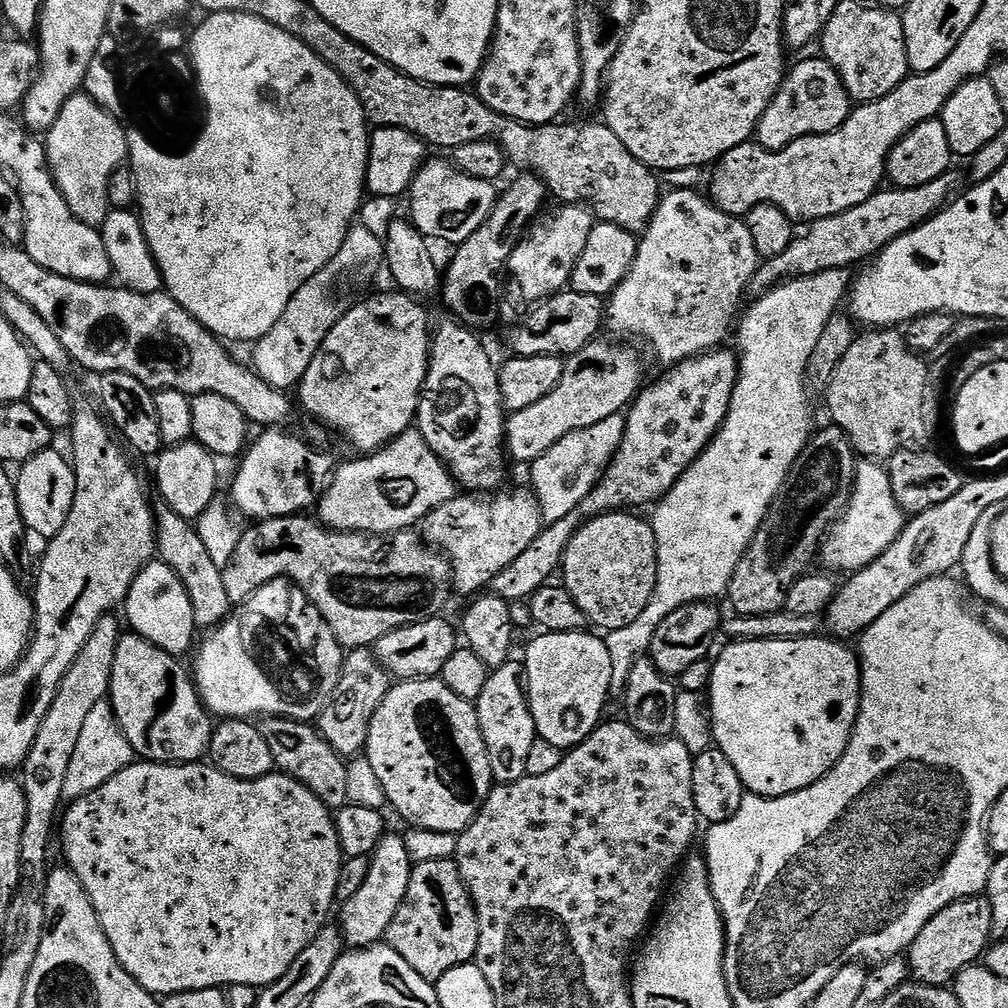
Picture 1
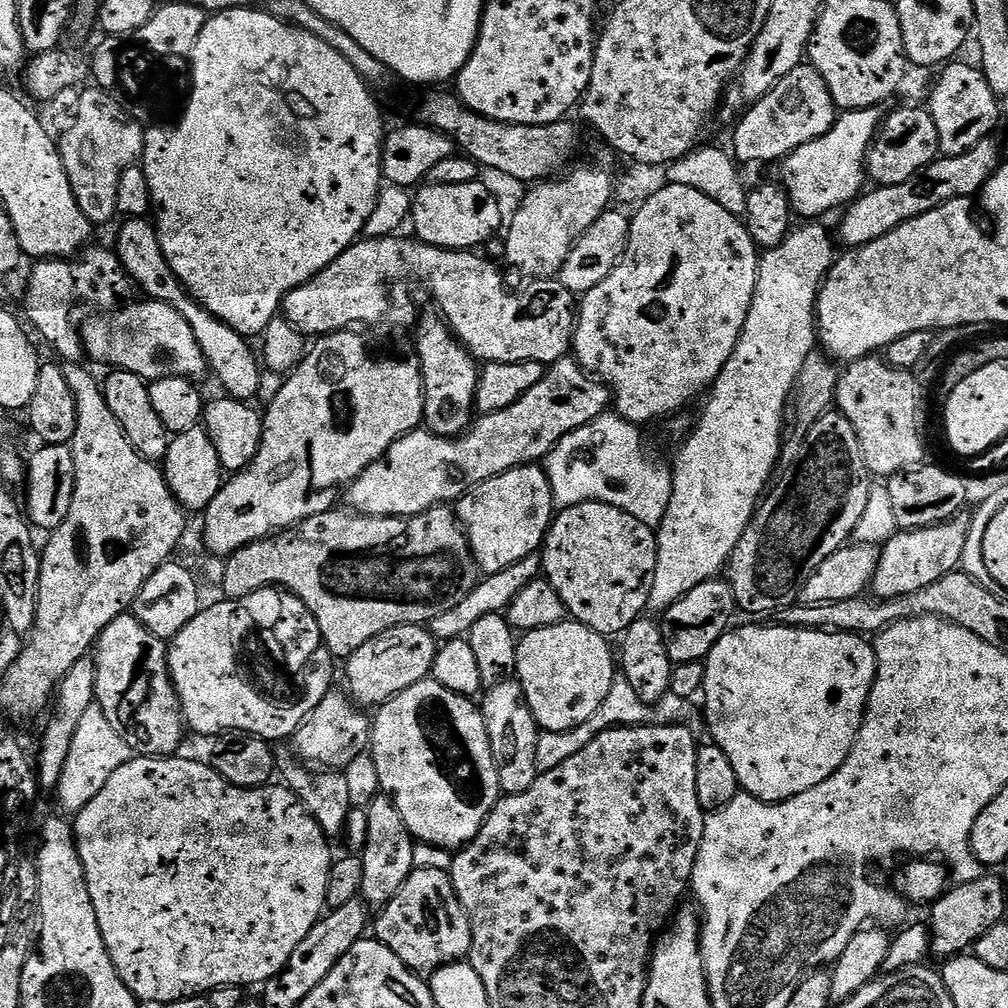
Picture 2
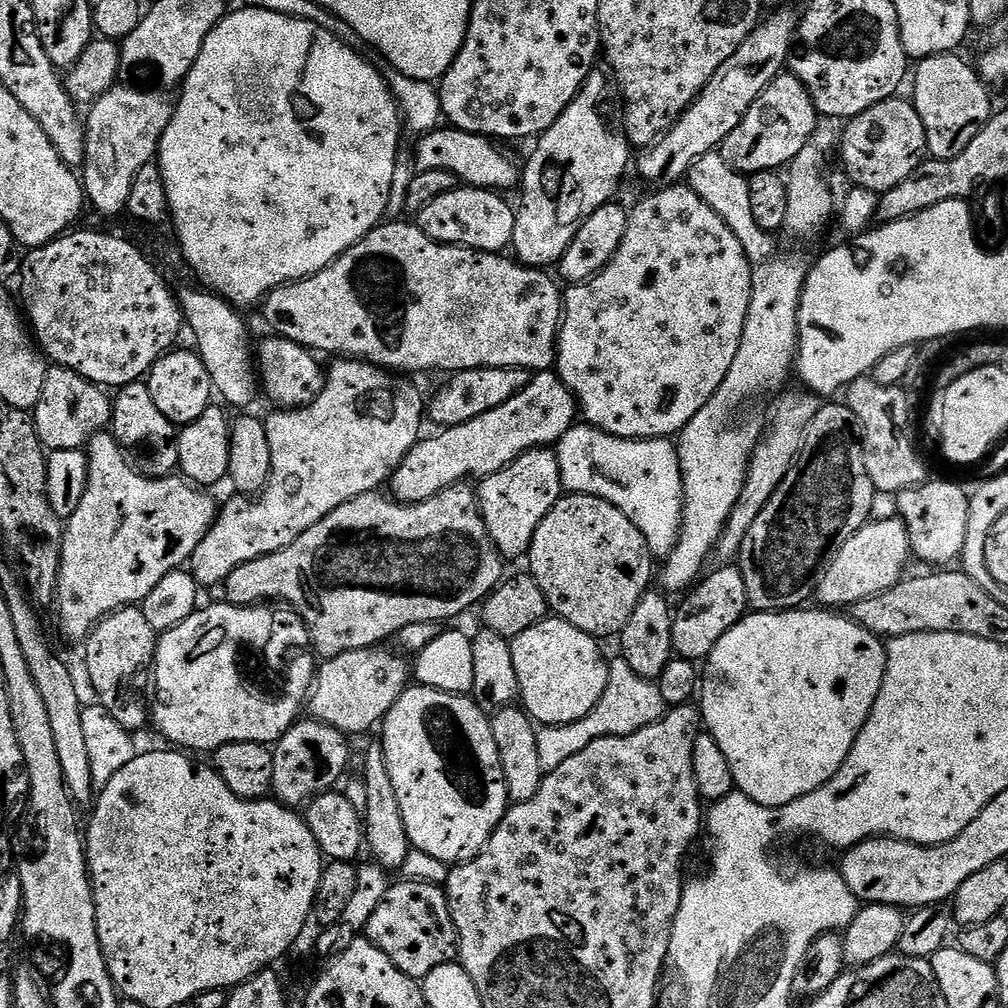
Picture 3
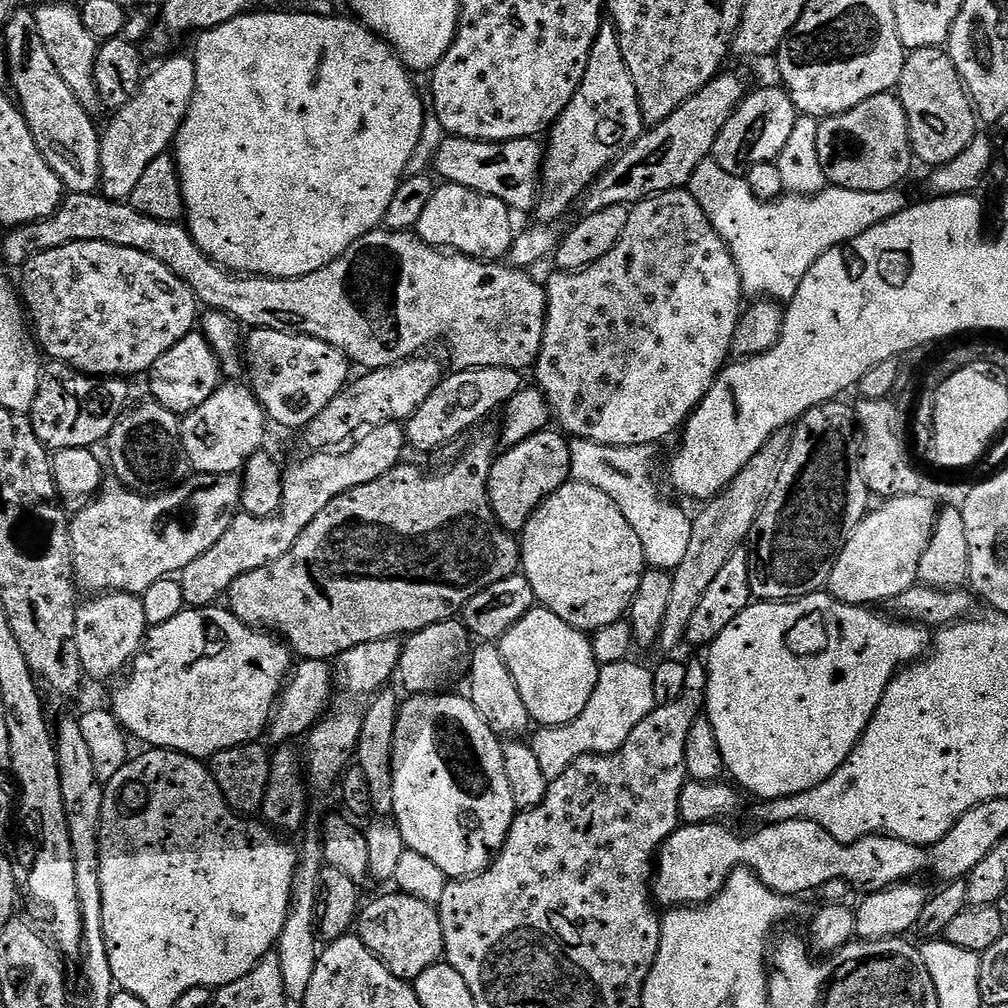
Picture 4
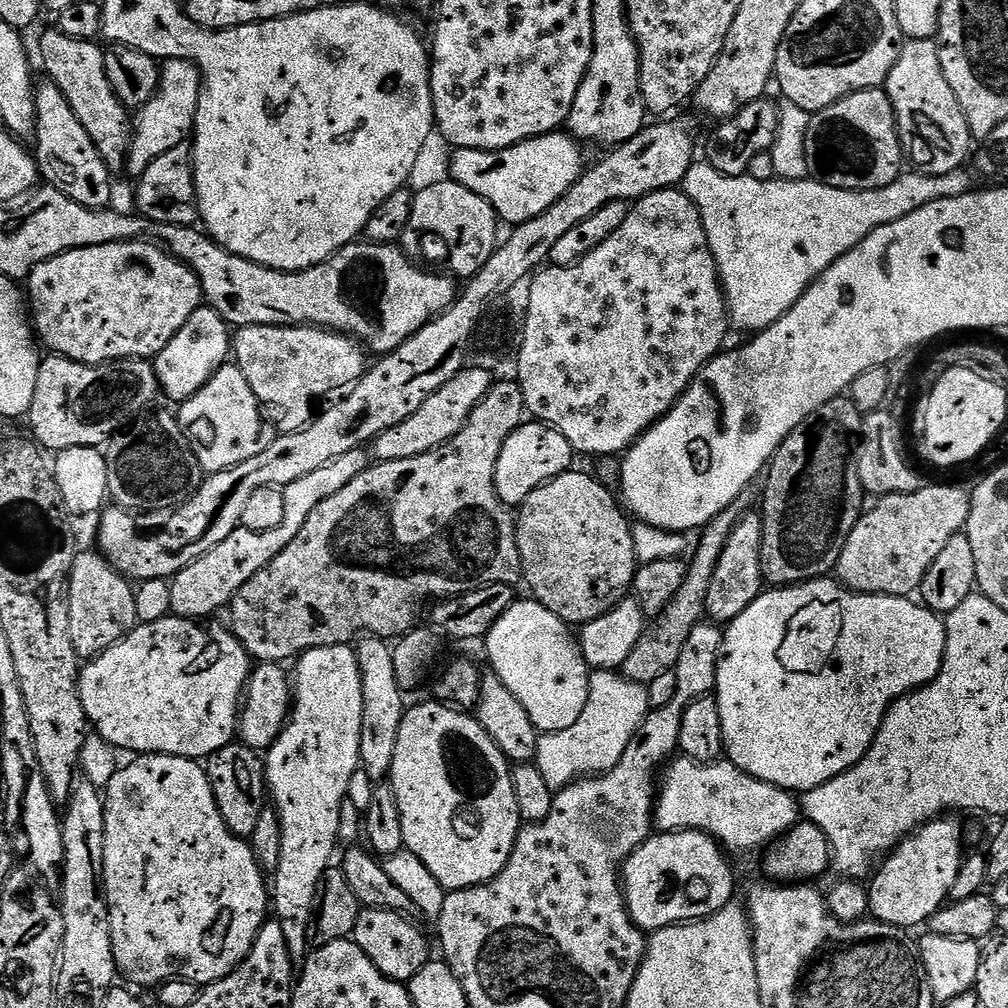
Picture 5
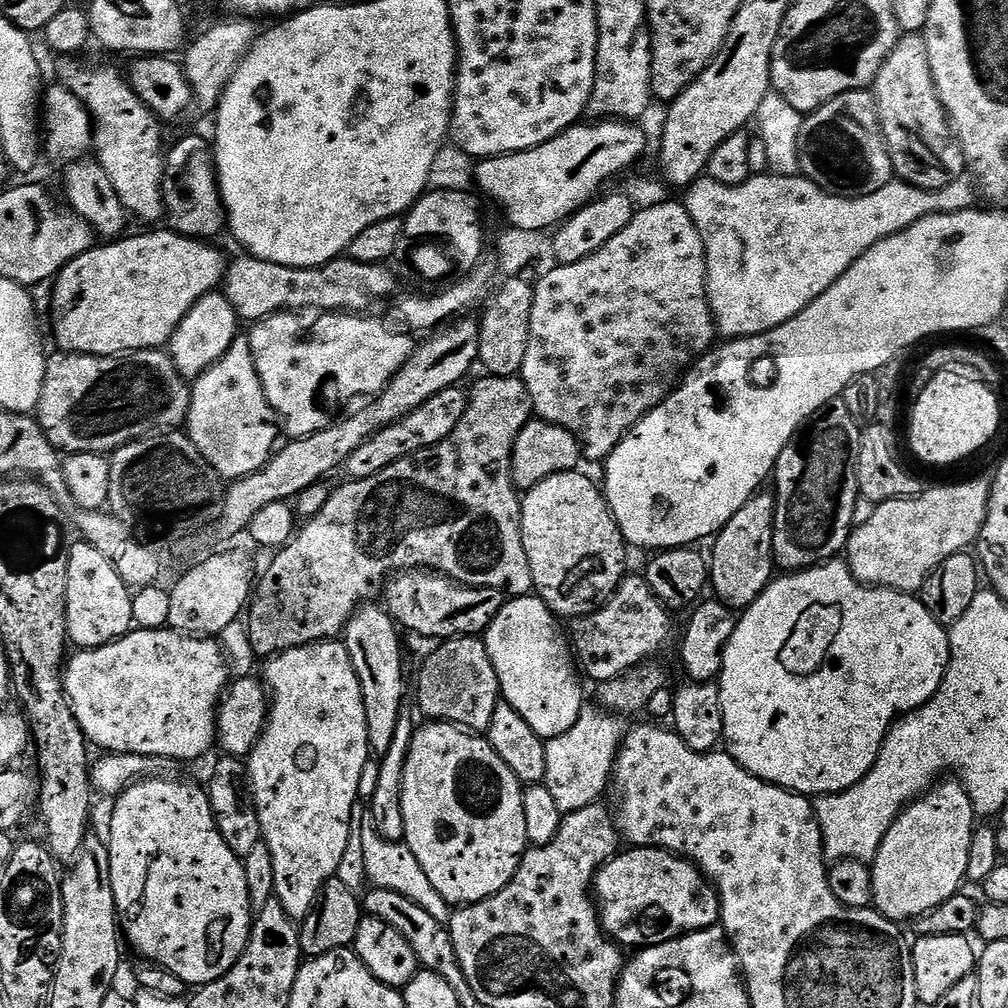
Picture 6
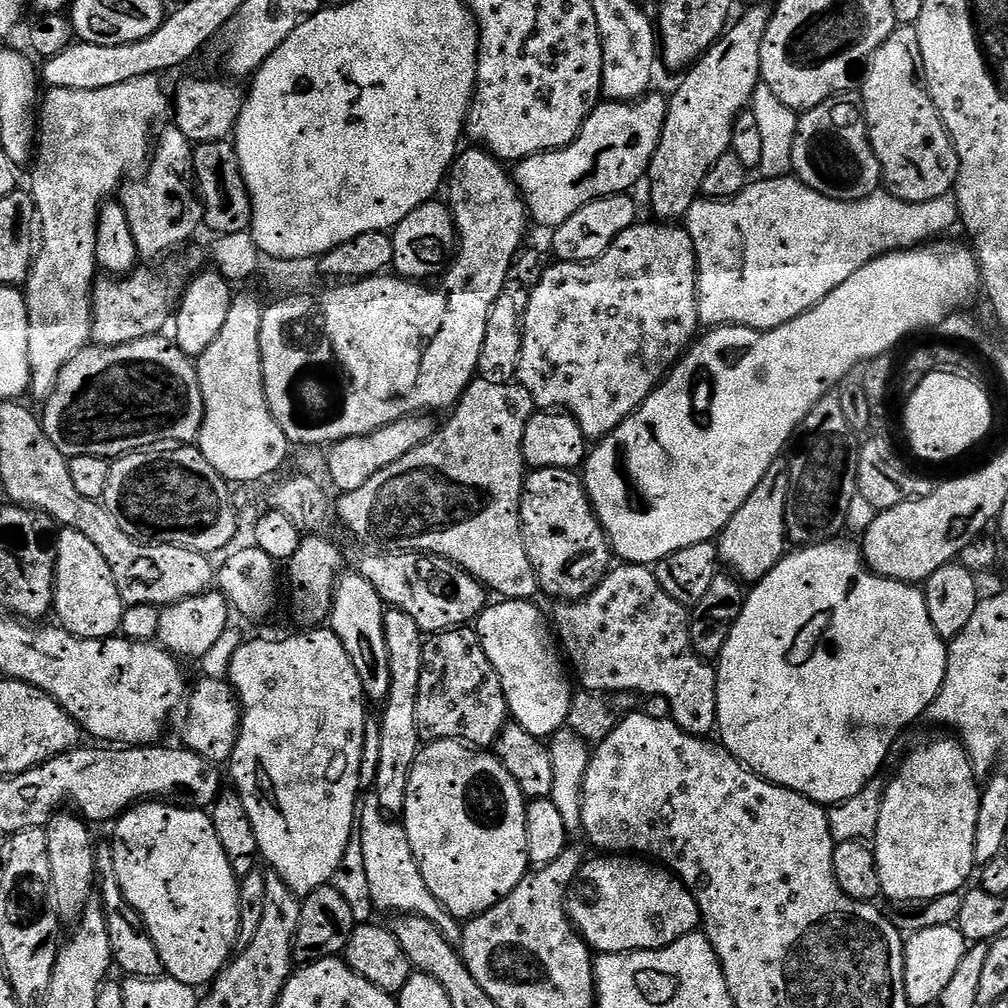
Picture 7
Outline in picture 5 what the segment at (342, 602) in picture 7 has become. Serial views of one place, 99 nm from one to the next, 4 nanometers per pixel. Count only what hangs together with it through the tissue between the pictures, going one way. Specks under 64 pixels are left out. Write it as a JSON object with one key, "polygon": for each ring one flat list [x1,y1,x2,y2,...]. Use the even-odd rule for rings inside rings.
{"polygon":[[364,638,359,641,357,656,363,674,364,709,362,710,362,750,360,763,372,780,384,782,391,777,394,766,394,750,398,746,398,730,402,730,402,718,406,711,405,689,398,686,398,674,394,674,394,648,389,641]]}

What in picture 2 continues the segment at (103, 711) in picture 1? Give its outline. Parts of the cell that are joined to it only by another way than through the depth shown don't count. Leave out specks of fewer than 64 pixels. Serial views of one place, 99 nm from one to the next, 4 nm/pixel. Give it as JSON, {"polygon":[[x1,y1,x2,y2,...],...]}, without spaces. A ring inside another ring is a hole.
{"polygon":[[92,704,78,724,66,766,63,767,62,778,59,779,59,786,54,792,55,796,58,796,61,808,59,811,66,816,75,816,94,800,98,790,106,786,114,771,133,759,133,756,132,748,107,721,100,704]]}

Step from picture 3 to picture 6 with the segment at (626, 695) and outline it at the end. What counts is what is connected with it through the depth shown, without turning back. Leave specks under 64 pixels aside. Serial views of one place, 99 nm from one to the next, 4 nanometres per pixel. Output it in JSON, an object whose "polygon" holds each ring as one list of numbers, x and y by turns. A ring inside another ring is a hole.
{"polygon":[[586,706,581,710,578,722,574,722,566,734,558,734,558,738,545,743,546,774,543,785,550,790,561,814,595,804,604,791,609,791,612,765,626,735,626,727,620,720,623,719,615,712,599,706]]}

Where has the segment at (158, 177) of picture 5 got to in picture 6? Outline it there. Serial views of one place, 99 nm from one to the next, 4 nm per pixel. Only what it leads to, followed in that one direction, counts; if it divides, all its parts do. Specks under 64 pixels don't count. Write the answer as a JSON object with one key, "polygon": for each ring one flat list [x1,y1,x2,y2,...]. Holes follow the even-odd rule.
{"polygon":[[184,136,167,149,164,158,164,216,167,227,193,238,216,238,226,228,220,182,216,179,214,148,200,136]]}

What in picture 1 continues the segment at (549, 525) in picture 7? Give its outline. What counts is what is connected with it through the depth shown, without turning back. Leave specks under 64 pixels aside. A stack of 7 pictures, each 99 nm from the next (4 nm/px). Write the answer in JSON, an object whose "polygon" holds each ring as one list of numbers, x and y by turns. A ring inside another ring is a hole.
{"polygon":[[628,510,608,512,604,516,587,520,574,534,574,538,570,538,562,561,562,587,574,598,578,610,582,610,585,621,589,625,593,624,593,629,604,628,605,633,622,630,622,626,630,626,630,622,634,622,634,618,638,618,638,614,646,610,654,594,658,574,657,558,654,530,645,517,643,520,640,514,633,514]]}

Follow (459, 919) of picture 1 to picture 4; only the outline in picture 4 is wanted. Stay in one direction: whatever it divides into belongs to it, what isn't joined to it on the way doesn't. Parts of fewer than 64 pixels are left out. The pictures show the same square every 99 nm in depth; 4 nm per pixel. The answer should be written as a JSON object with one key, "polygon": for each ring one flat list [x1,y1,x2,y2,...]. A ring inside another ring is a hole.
{"polygon":[[391,890,385,896,363,905,354,925,355,935,360,937,366,950,373,952,394,974,394,978,415,982,418,974,430,966,444,960,444,939,442,938,442,922,437,905,422,902,410,894,399,890]]}

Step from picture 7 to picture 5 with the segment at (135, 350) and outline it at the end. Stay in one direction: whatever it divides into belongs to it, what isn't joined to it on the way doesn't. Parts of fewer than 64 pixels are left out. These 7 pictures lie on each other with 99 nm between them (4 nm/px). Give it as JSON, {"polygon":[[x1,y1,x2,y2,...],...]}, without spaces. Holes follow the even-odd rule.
{"polygon":[[48,354,40,362,38,386,34,386,34,402,26,423,32,427,35,443,49,453,71,448,100,448,117,432,125,431,133,421,143,417,161,392,152,360,83,364]]}

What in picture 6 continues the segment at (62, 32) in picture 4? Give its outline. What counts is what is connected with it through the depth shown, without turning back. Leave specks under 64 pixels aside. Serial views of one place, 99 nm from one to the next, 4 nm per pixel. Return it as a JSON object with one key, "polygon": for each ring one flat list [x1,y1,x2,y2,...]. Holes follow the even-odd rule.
{"polygon":[[61,56,55,61,56,72,60,75,59,83,72,91,84,103,88,115,94,125,94,156,106,170,106,178,110,178,110,186,118,190,118,198,122,202,125,213,137,216,140,220,156,220,164,216,164,128,159,116,153,114,148,107,134,94,128,84,125,73,116,68,95,68,92,64,83,64,80,58]]}

